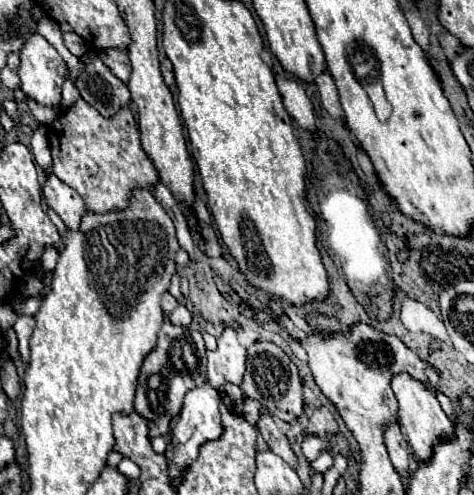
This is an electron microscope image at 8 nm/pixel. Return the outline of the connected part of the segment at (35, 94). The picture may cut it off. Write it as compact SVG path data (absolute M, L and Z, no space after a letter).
M38 32L20 50L20 88L42 106L58 106L62 96L66 64L56 48Z

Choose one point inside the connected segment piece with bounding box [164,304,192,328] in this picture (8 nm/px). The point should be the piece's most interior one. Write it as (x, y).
(180, 317)

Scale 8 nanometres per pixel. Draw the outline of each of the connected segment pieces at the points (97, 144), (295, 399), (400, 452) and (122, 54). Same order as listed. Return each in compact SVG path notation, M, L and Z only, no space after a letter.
M78 98L48 126L48 142L52 152L48 172L72 186L84 198L86 210L98 214L124 210L132 188L138 184L148 184L152 188L158 180L158 172L140 146L140 132L134 114L126 106L118 108L112 118L106 118L88 102Z
M254 342L248 348L246 374L244 374L244 384L240 388L244 396L254 398L264 408L268 408L274 418L280 418L284 422L292 422L300 418L300 414L304 412L304 402L300 404L302 380L298 376L298 368L290 360L290 356L272 342Z
M386 424L386 426L382 426L382 432L384 432L384 444L388 450L390 462L394 464L394 468L398 470L398 474L402 478L408 478L412 474L410 448L408 448L408 442L404 440L402 432L400 432L400 426L398 424Z
M108 48L108 50L100 52L98 56L104 60L104 64L112 70L112 74L114 74L114 76L118 76L122 82L128 82L132 68L130 68L130 60L128 60L126 50Z

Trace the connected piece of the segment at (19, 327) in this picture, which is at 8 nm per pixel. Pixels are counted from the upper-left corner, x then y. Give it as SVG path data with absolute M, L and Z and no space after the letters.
M18 316L16 324L14 324L14 330L16 330L18 340L20 340L20 354L22 354L22 360L28 362L28 358L30 358L28 340L30 340L32 330L34 330L34 320L32 320L30 316Z

